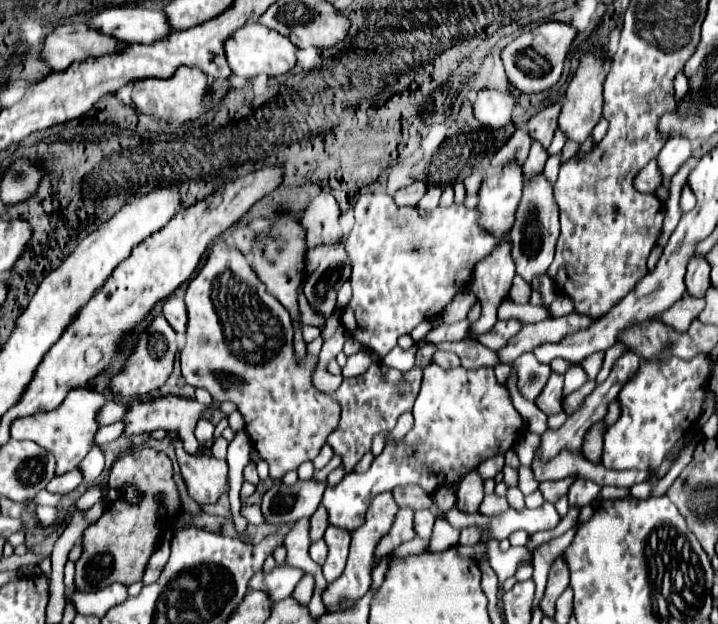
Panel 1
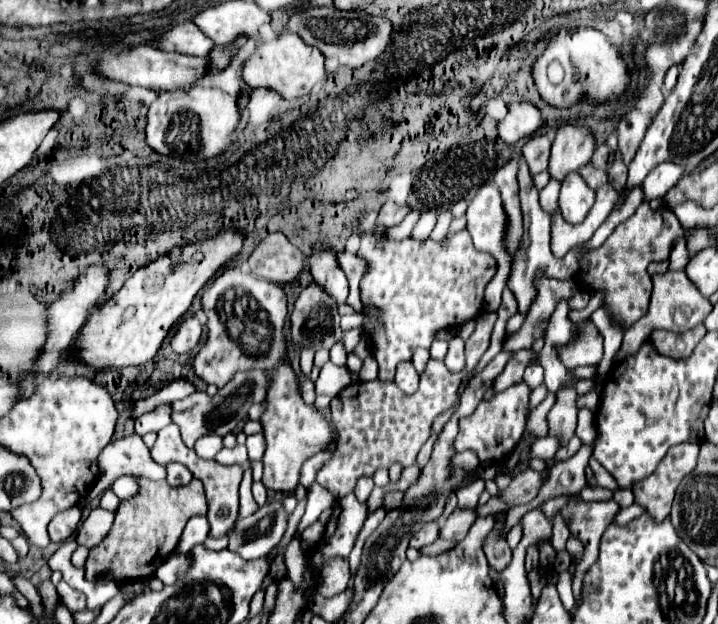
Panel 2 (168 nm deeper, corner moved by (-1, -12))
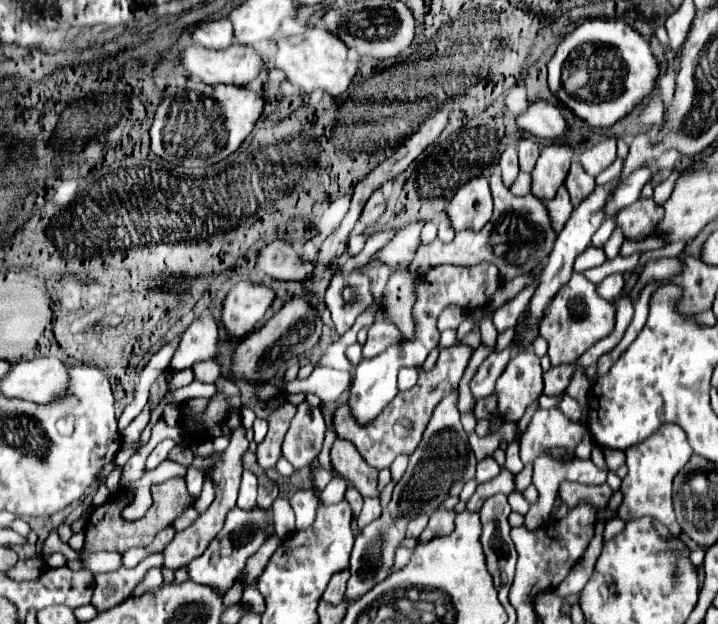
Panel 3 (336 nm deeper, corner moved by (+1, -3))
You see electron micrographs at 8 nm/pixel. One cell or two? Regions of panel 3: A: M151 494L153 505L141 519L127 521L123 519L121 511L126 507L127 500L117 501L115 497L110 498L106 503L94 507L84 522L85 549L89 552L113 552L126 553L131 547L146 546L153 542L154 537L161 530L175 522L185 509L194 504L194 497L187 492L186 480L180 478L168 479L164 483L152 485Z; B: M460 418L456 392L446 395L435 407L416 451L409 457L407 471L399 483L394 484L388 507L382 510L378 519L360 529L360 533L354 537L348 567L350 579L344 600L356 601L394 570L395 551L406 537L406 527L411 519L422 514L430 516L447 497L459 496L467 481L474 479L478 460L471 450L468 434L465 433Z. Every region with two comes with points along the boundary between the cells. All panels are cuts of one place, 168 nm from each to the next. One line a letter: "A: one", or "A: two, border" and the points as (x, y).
A: one
B: one

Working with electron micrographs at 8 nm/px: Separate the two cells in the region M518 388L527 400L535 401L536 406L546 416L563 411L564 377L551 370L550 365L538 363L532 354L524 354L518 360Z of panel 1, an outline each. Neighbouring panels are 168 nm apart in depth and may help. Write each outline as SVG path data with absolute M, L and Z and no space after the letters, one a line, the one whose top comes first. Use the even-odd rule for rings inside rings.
M524 354L518 360L518 388L527 400L535 401L546 385L551 370L550 365L538 363L532 354Z
M552 372L546 381L546 385L542 388L542 392L536 397L536 406L538 406L546 416L552 416L553 413L555 414L563 411L563 384L563 375Z

